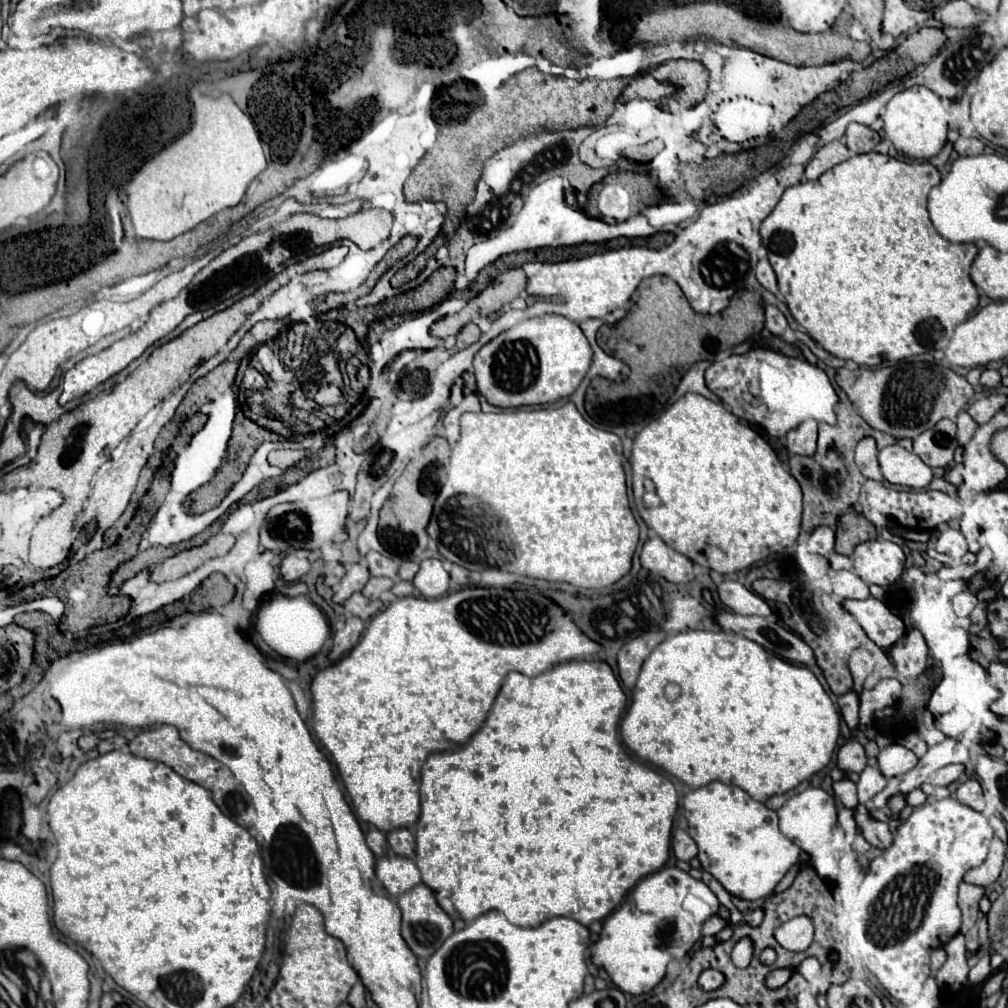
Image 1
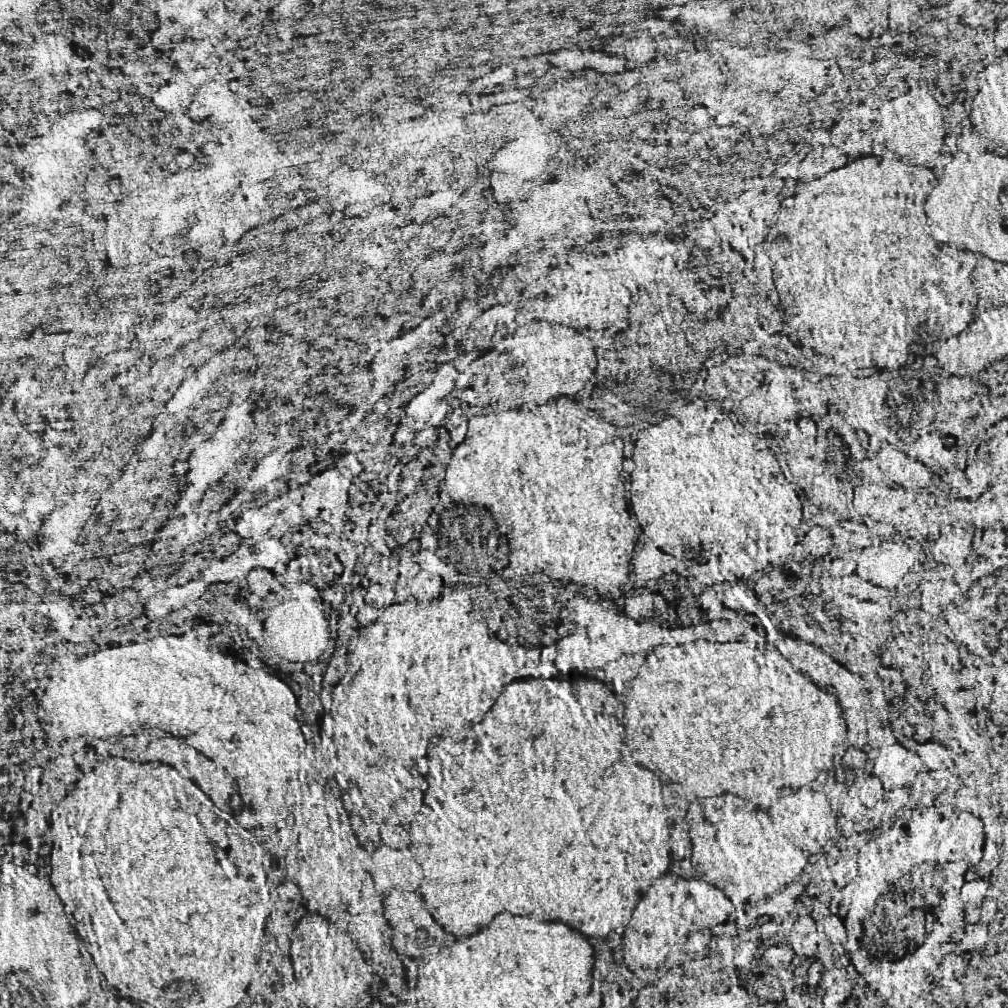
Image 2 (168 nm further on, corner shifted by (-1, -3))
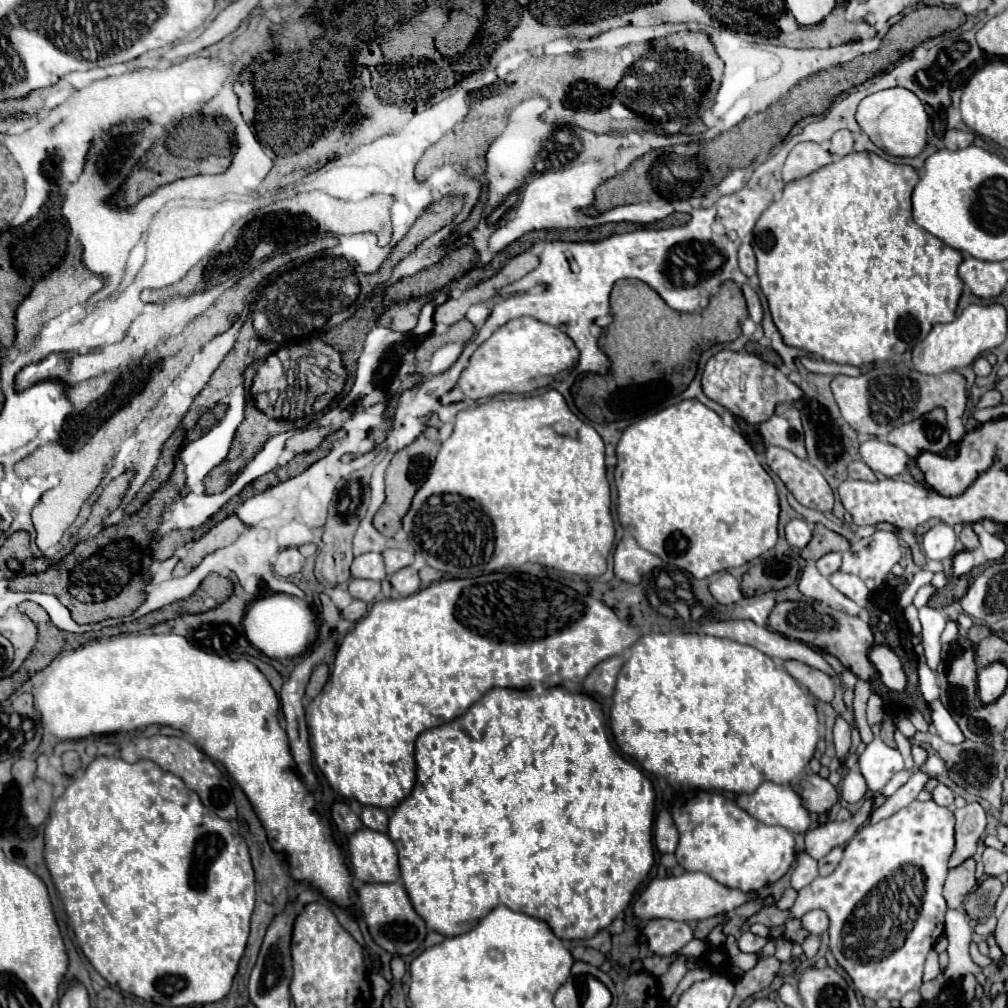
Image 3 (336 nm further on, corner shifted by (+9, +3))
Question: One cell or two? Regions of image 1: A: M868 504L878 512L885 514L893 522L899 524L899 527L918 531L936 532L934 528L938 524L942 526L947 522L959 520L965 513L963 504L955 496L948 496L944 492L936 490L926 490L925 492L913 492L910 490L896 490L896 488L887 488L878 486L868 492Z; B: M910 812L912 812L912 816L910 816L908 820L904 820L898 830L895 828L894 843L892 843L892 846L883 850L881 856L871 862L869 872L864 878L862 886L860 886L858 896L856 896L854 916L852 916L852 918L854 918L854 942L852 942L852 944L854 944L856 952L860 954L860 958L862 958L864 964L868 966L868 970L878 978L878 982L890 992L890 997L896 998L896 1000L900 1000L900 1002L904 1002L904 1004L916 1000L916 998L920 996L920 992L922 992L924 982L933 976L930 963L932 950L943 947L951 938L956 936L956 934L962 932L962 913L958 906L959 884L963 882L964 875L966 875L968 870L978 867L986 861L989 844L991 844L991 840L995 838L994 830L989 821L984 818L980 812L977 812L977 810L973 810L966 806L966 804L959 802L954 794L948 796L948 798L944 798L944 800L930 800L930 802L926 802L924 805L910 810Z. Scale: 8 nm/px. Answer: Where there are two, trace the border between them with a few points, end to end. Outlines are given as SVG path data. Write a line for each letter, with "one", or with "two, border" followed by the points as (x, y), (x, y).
A: one
B: one

